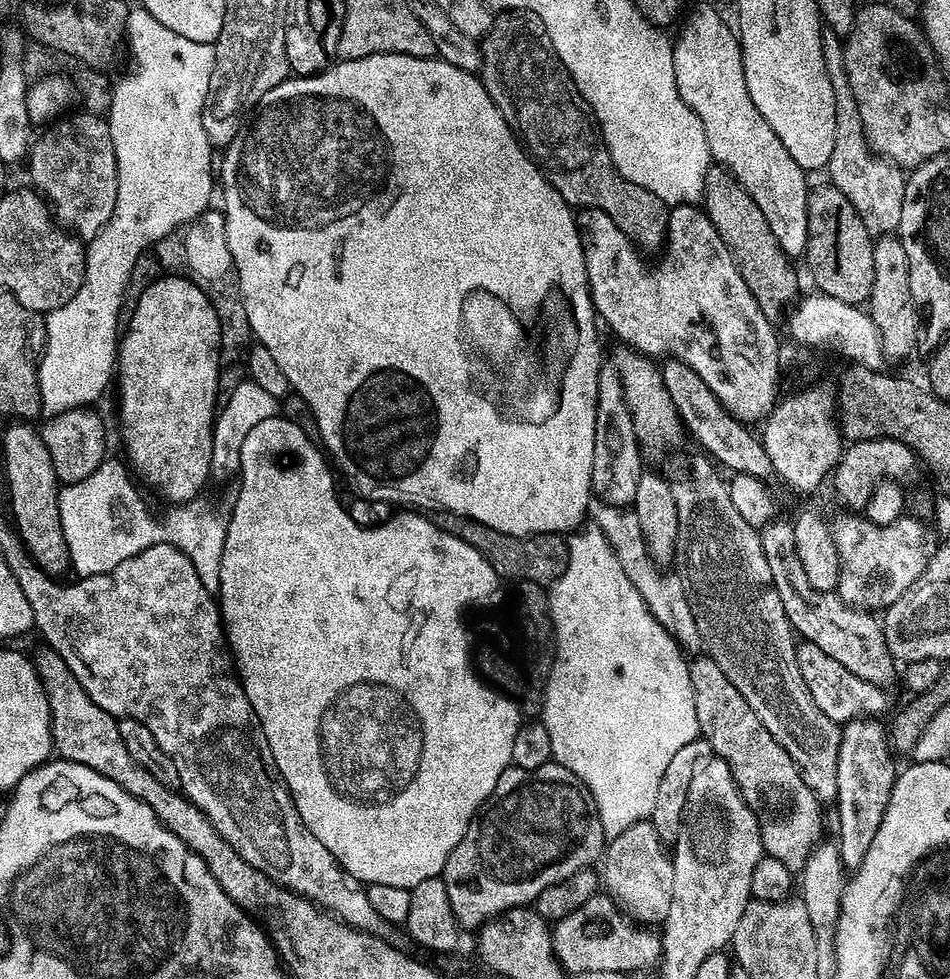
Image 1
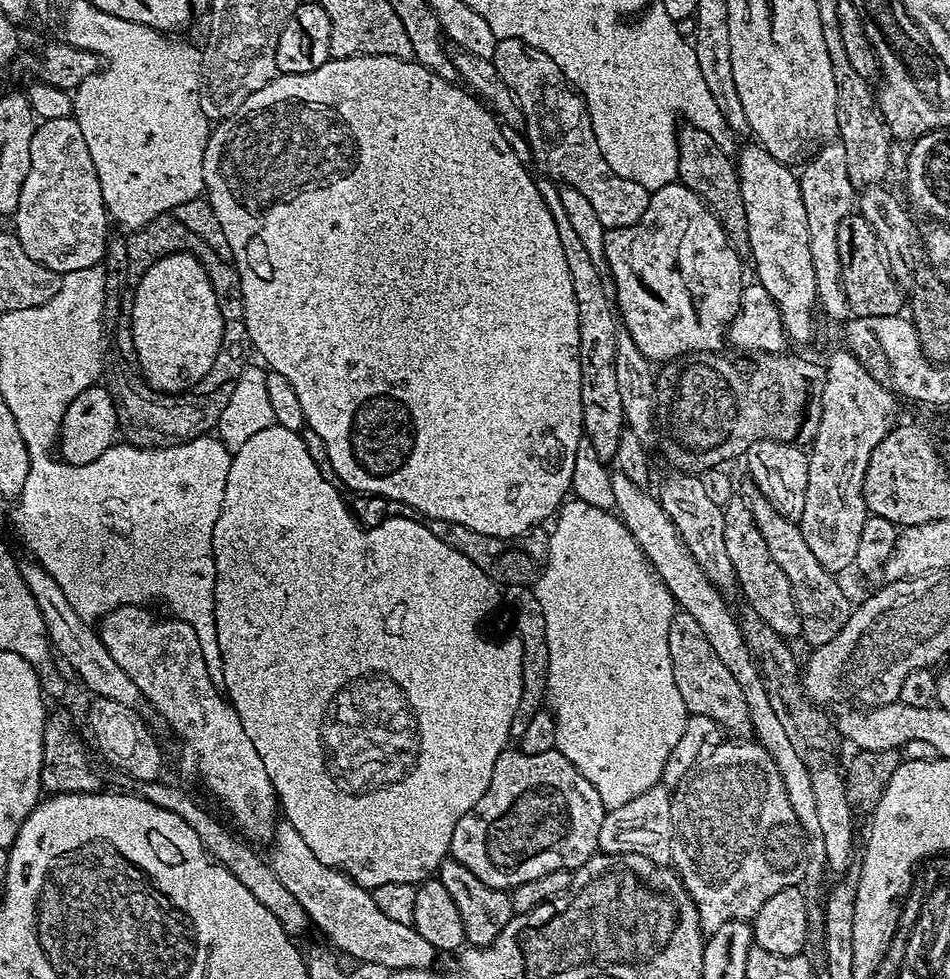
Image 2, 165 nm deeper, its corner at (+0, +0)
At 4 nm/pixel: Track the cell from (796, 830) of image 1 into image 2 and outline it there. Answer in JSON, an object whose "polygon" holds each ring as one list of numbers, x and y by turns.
{"polygon":[[673,611,670,622,670,662,674,666,674,682,678,686,678,694,682,694,682,702,686,710,693,716,710,718,721,729,740,732,749,727,746,698,742,698,742,686,726,670,726,665,714,654,714,646,706,642,706,634,702,634,702,626,689,612]]}

